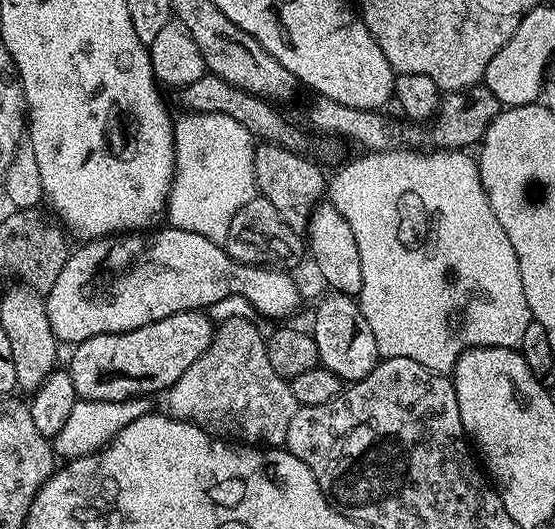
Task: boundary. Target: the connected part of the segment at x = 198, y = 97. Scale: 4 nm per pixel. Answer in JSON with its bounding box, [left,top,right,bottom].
[181,73,304,151]

